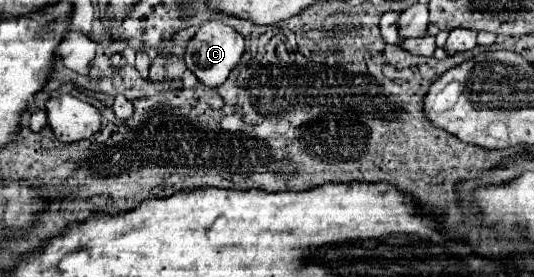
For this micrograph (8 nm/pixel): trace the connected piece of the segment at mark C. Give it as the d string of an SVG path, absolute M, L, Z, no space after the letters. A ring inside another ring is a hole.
M207 21L205 25L199 27L195 37L189 41L189 45L185 49L185 63L187 63L187 69L203 85L219 87L229 77L231 69L239 63L239 59L243 55L243 47L245 47L245 39L239 33L235 33L229 25L223 25L219 21Z

